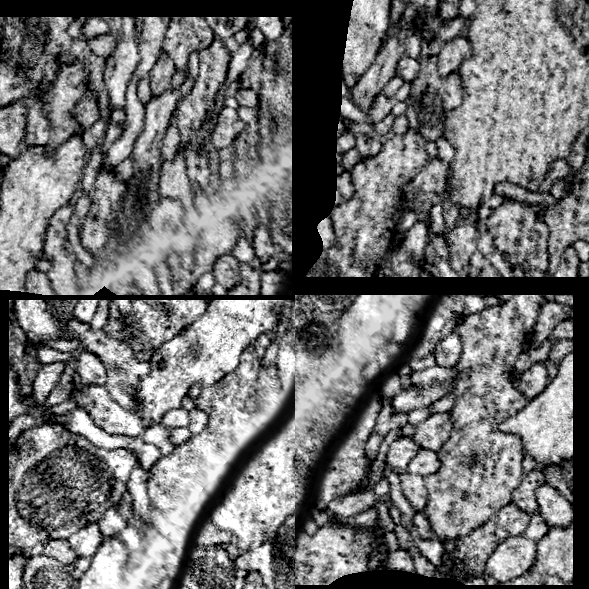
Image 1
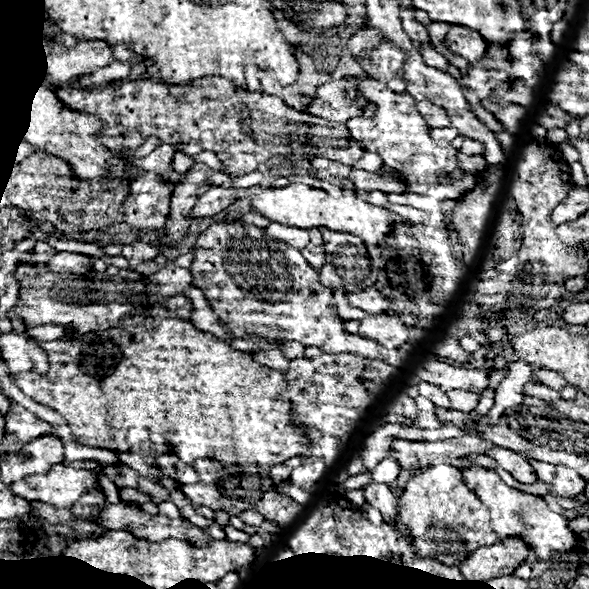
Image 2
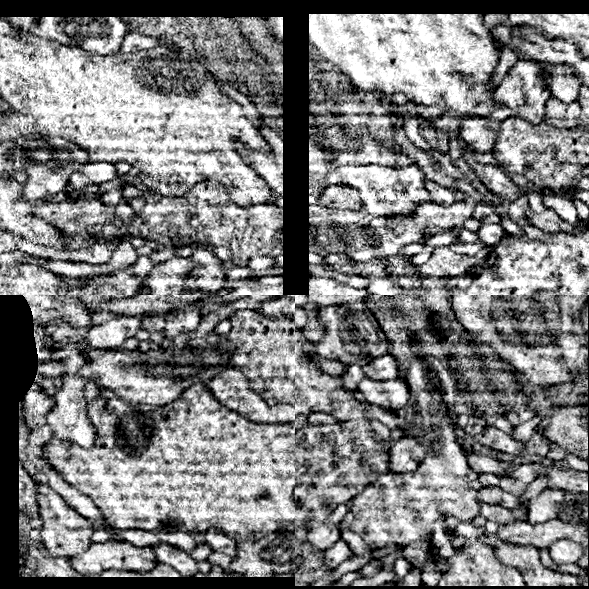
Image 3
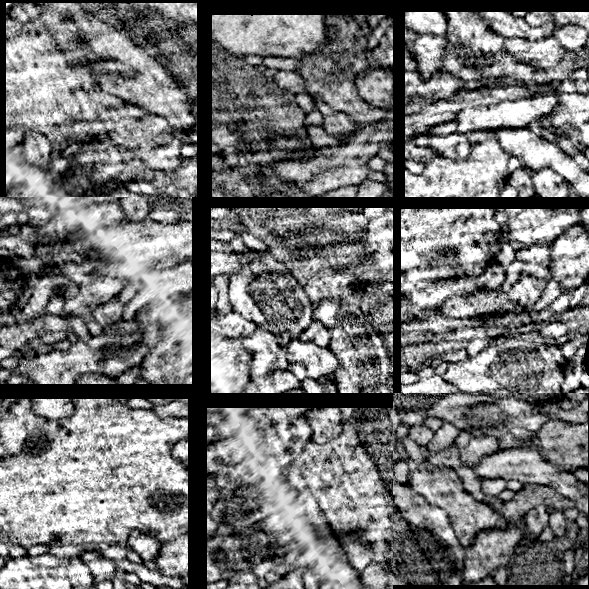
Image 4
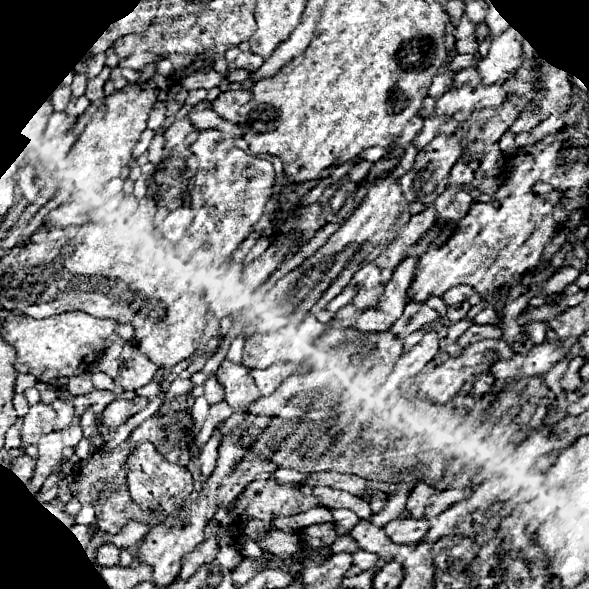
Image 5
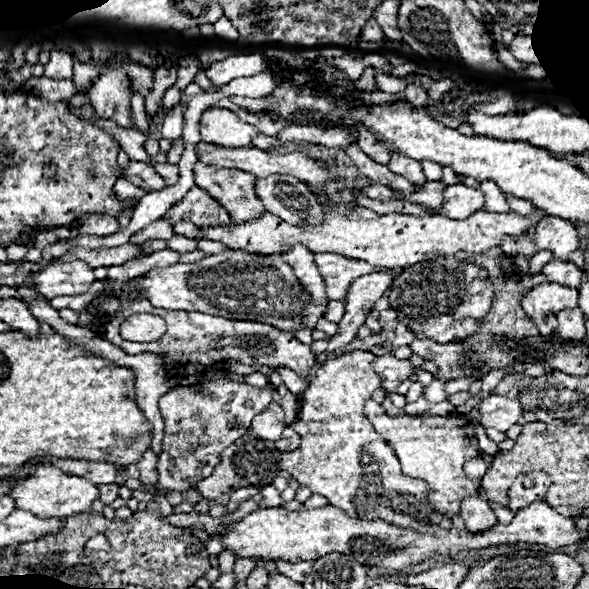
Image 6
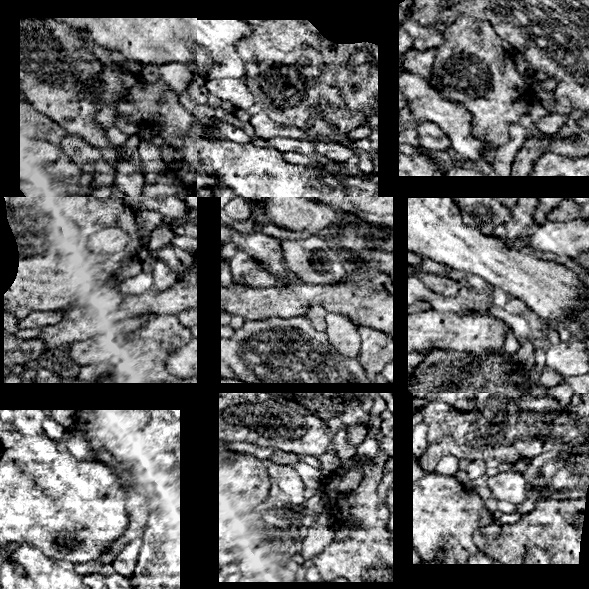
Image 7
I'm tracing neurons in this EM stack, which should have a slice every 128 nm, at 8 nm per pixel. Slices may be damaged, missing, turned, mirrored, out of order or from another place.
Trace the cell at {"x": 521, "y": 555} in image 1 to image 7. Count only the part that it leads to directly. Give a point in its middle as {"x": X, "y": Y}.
{"x": 569, "y": 97}

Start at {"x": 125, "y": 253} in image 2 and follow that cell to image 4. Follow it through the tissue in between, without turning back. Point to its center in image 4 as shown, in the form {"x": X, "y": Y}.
{"x": 92, "y": 295}

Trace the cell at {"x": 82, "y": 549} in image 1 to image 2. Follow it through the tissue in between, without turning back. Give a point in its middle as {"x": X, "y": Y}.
{"x": 292, "y": 235}

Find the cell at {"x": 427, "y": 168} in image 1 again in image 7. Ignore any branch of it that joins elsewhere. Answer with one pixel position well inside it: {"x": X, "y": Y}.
{"x": 287, "y": 486}

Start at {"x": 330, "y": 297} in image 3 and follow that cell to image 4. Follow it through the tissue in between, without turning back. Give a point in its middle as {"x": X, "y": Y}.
{"x": 146, "y": 244}

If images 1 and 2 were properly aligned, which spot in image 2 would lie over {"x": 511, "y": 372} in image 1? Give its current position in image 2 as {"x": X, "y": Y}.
{"x": 453, "y": 60}

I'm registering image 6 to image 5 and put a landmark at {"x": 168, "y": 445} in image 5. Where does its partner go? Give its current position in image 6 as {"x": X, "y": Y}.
{"x": 442, "y": 298}

